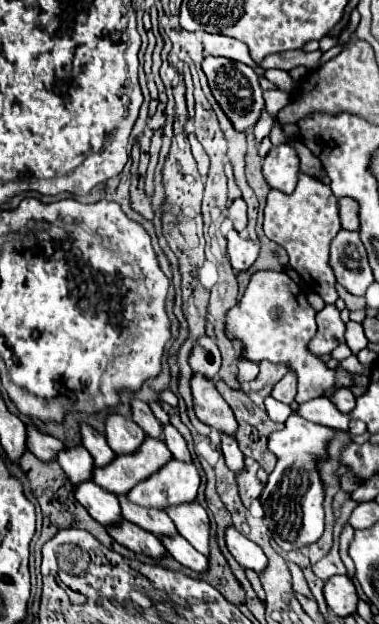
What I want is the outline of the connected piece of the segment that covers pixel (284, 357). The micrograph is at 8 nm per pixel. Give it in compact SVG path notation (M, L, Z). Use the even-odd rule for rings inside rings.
M256 271L252 273L250 283L238 305L228 311L226 333L230 339L238 339L244 345L244 357L258 363L262 359L268 359L272 363L284 363L296 369L296 401L304 403L312 397L324 395L328 389L334 389L338 375L326 369L326 363L320 357L312 357L312 353L308 351L308 343L317 331L314 317L316 311L308 303L306 295L284 271Z

